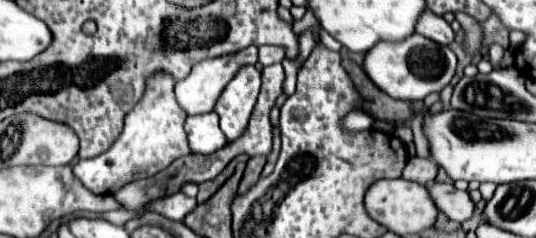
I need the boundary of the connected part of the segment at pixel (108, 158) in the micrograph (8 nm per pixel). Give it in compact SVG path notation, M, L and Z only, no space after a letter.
M156 74L148 80L146 94L142 100L126 114L124 130L118 140L104 154L88 160L78 160L72 168L74 176L94 194L112 194L124 184L148 178L160 170L164 170L172 160L186 156L190 152L188 140L184 136L184 112L176 104L174 98L174 80L168 74Z

